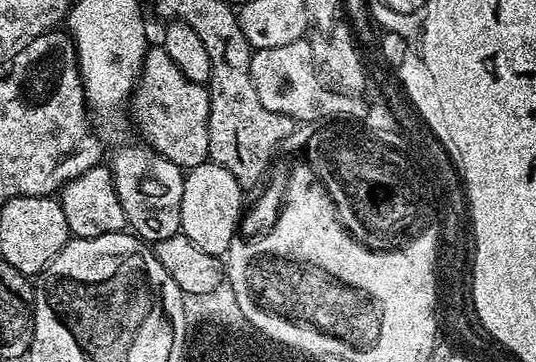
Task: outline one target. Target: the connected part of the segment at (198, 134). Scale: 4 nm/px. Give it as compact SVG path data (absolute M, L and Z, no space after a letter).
M151 46L147 49L147 57L143 59L143 69L139 71L139 81L129 101L129 116L135 119L135 128L139 131L138 139L157 154L169 158L169 162L178 168L190 170L198 164L209 160L209 106L210 91L197 82L189 82L181 70L177 70L177 62L169 58L162 46Z

